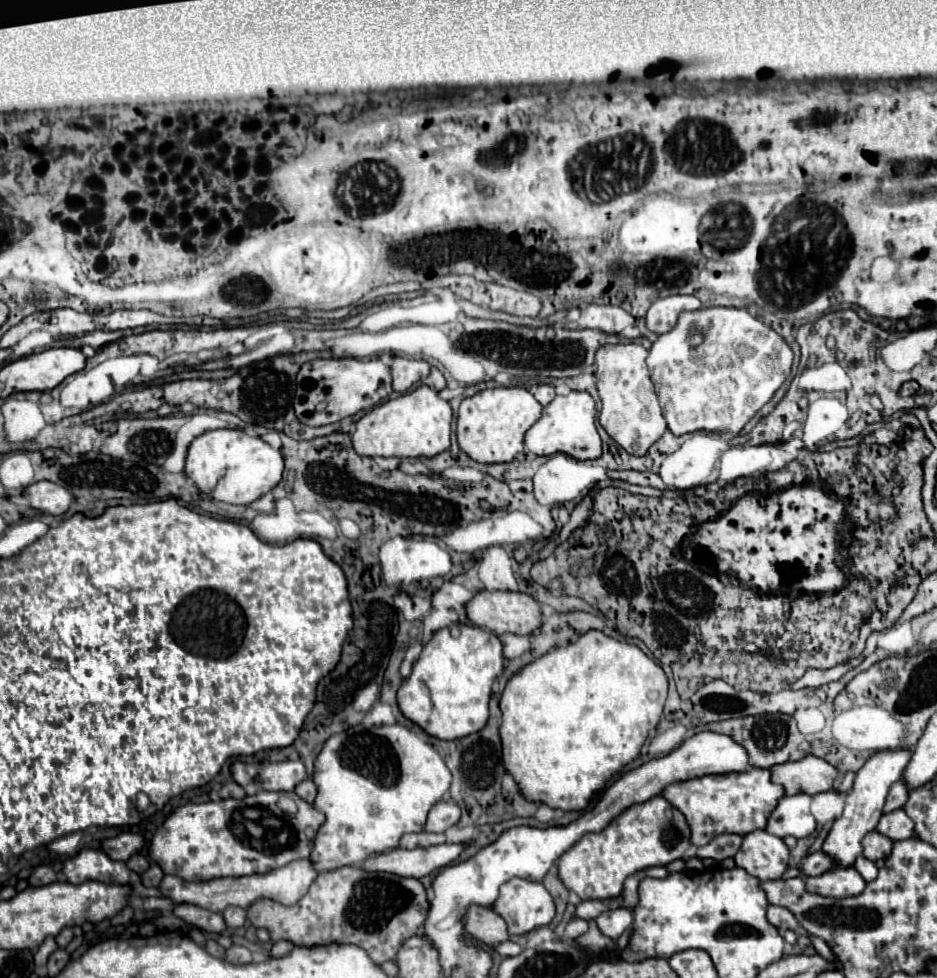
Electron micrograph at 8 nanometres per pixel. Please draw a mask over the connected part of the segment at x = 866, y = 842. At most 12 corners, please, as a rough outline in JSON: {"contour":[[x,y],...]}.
{"contour":[[869,832],[863,838],[863,856],[877,862],[893,850],[893,840]]}

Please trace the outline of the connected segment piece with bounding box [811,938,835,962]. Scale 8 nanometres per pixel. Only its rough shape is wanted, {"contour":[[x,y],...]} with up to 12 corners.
{"contour":[[811,938],[819,956],[827,962],[835,962],[835,954],[831,952],[823,940]]}

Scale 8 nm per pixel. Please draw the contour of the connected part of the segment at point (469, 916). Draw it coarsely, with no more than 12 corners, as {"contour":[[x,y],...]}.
{"contour":[[471,906],[465,930],[491,948],[509,940],[505,920],[491,908]]}

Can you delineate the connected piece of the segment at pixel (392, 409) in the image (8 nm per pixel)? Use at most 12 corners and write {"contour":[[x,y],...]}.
{"contour":[[429,386],[355,424],[361,456],[419,458],[449,448],[451,406]]}

